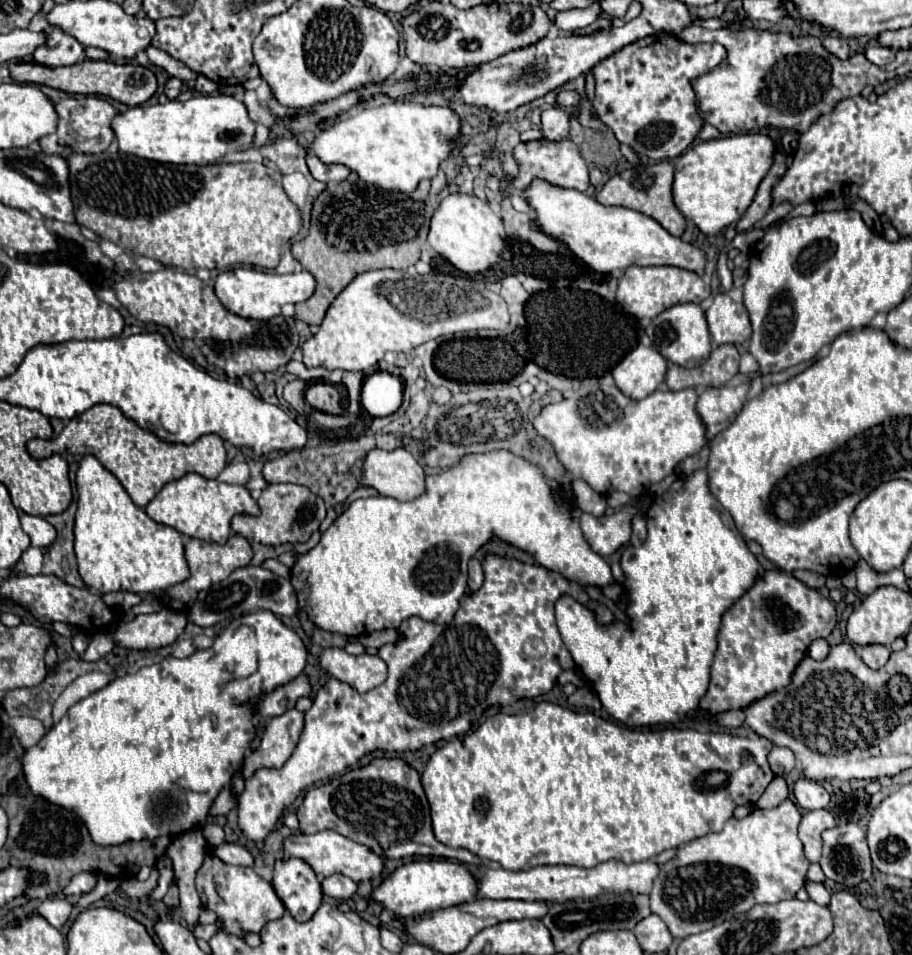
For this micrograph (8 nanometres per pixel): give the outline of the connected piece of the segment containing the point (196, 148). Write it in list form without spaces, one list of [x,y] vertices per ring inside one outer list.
[[[223,94],[189,98],[187,102],[169,100],[165,104],[135,106],[135,108],[129,108],[127,112],[117,114],[111,122],[111,130],[115,132],[121,152],[155,160],[155,162],[171,162],[171,164],[215,164],[219,158],[223,158],[229,152],[247,150],[249,146],[253,146],[253,140],[255,140],[255,122],[249,120],[243,102]]]

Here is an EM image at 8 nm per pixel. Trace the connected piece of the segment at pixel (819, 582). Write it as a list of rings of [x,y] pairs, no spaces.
[[[797,570],[791,573],[795,578],[801,580],[803,583],[807,584],[807,586],[819,589],[825,586],[826,577],[811,571],[806,570]]]

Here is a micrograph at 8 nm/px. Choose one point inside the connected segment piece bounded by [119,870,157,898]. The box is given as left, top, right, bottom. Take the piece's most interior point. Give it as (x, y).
(133, 888)

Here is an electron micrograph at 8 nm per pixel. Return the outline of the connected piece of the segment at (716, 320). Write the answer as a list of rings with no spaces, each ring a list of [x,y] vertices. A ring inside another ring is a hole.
[[[727,294],[715,296],[705,318],[711,338],[717,344],[743,344],[751,336],[751,322],[745,306],[733,302]]]

